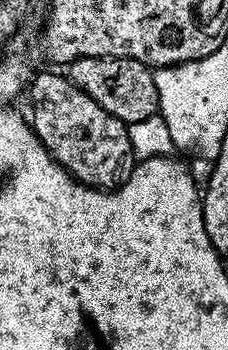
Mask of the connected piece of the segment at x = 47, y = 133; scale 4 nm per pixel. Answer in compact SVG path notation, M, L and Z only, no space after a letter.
M36 71L29 83L31 92L31 116L29 112L29 123L31 129L37 134L37 138L45 146L45 150L51 158L59 163L64 170L83 184L91 188L114 190L123 185L135 169L137 157L130 146L128 125L122 124L109 110L97 106L85 90L81 90L66 75L58 76L55 72Z

